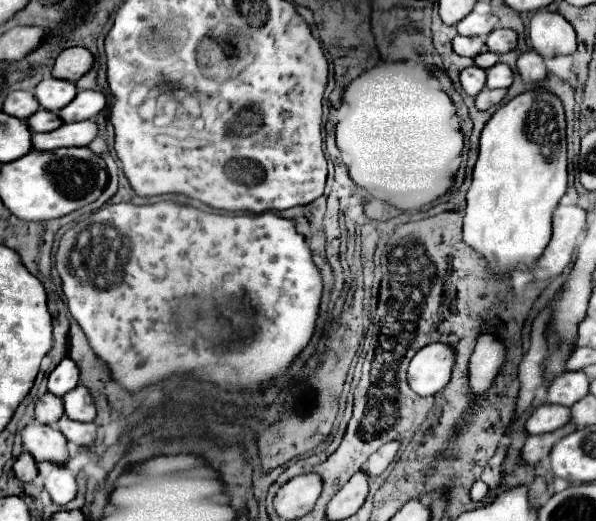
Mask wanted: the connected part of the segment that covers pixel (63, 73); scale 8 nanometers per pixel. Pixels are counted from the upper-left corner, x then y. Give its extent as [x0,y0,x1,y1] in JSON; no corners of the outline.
[52,47,94,81]

